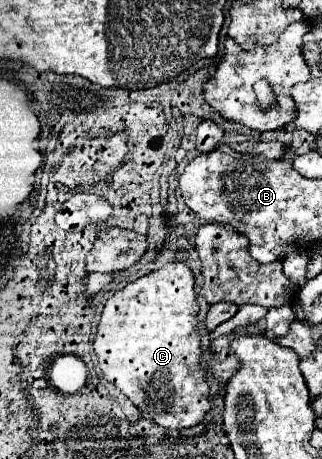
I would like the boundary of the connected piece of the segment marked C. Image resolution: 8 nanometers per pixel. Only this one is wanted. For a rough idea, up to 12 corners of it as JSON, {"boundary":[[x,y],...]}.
{"boundary":[[191,269],[115,291],[103,377],[165,429],[211,409]]}

